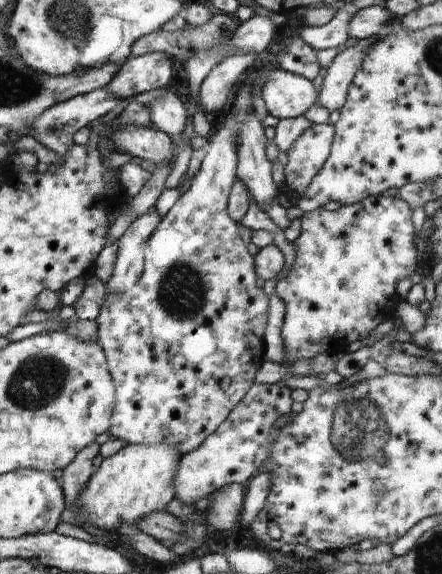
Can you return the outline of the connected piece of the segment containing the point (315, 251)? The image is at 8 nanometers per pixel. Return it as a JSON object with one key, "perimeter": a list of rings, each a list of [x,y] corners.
{"perimeter":[[[378,195],[366,197],[353,205],[342,205],[337,211],[320,207],[301,216],[300,234],[292,242],[295,250],[293,265],[275,286],[285,306],[281,328],[285,349],[281,365],[290,368],[304,358],[345,351],[351,342],[365,342],[378,324],[396,318],[396,304],[401,300],[396,286],[400,280],[412,277],[418,266],[418,235],[411,212],[410,205],[400,197]]]}

